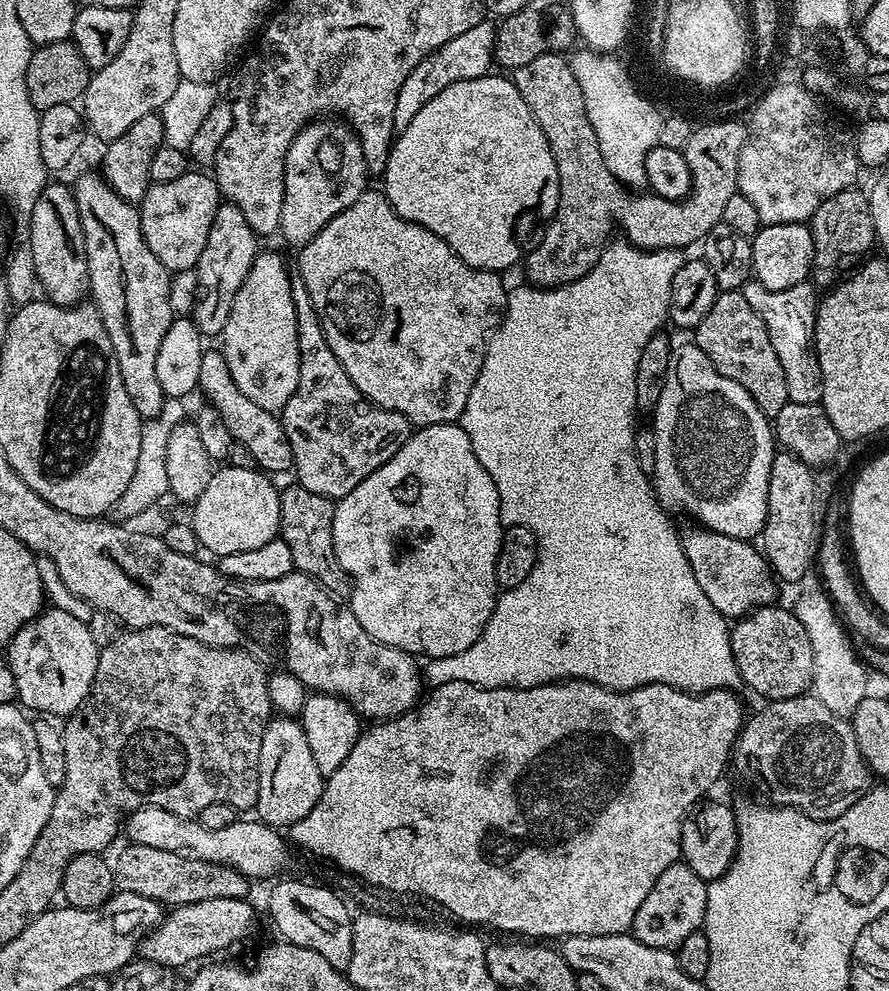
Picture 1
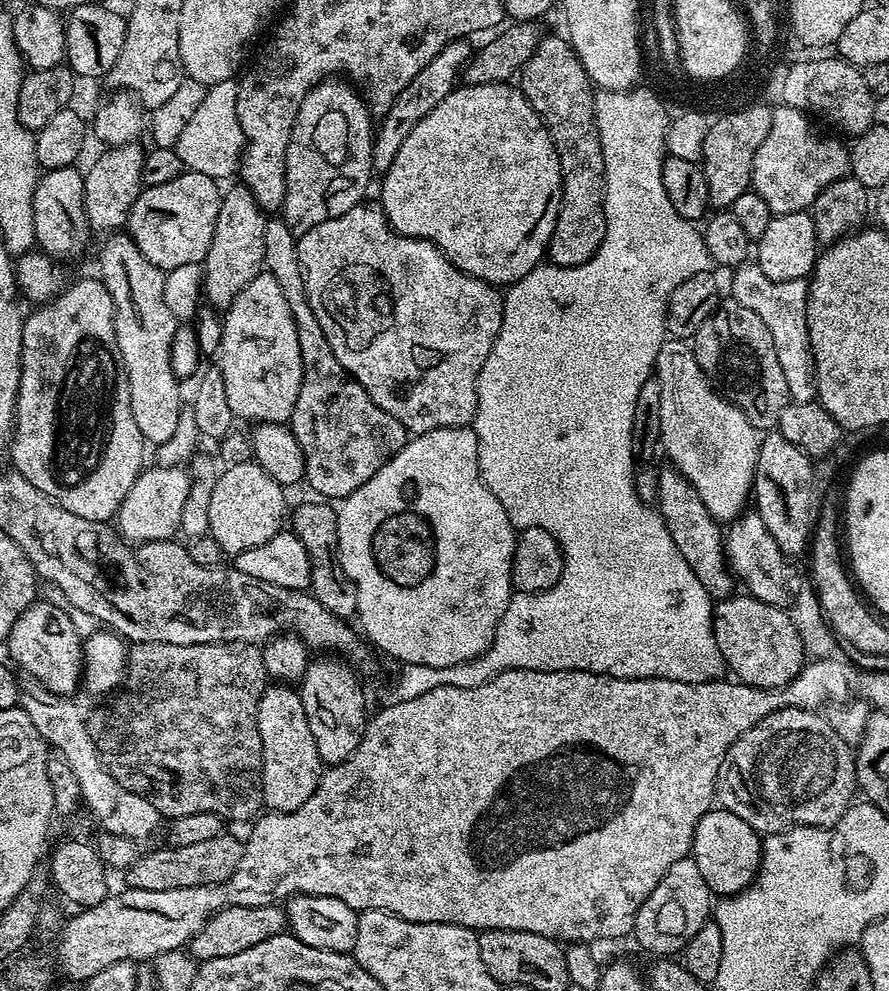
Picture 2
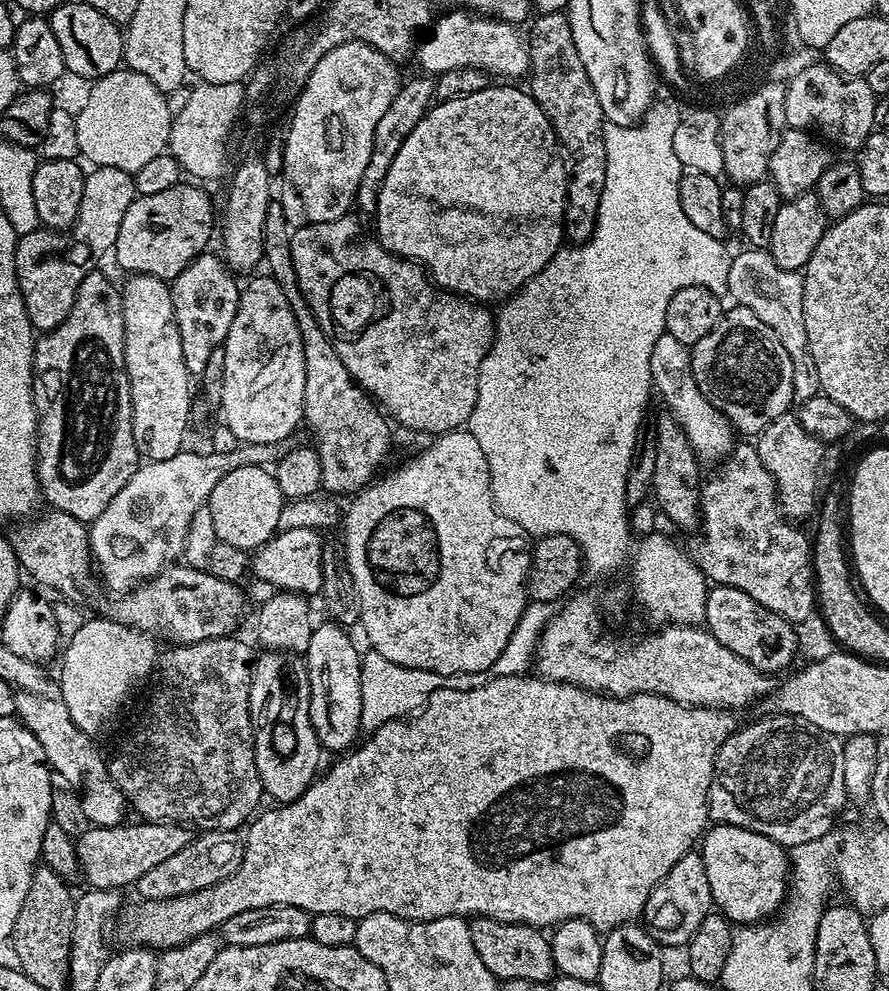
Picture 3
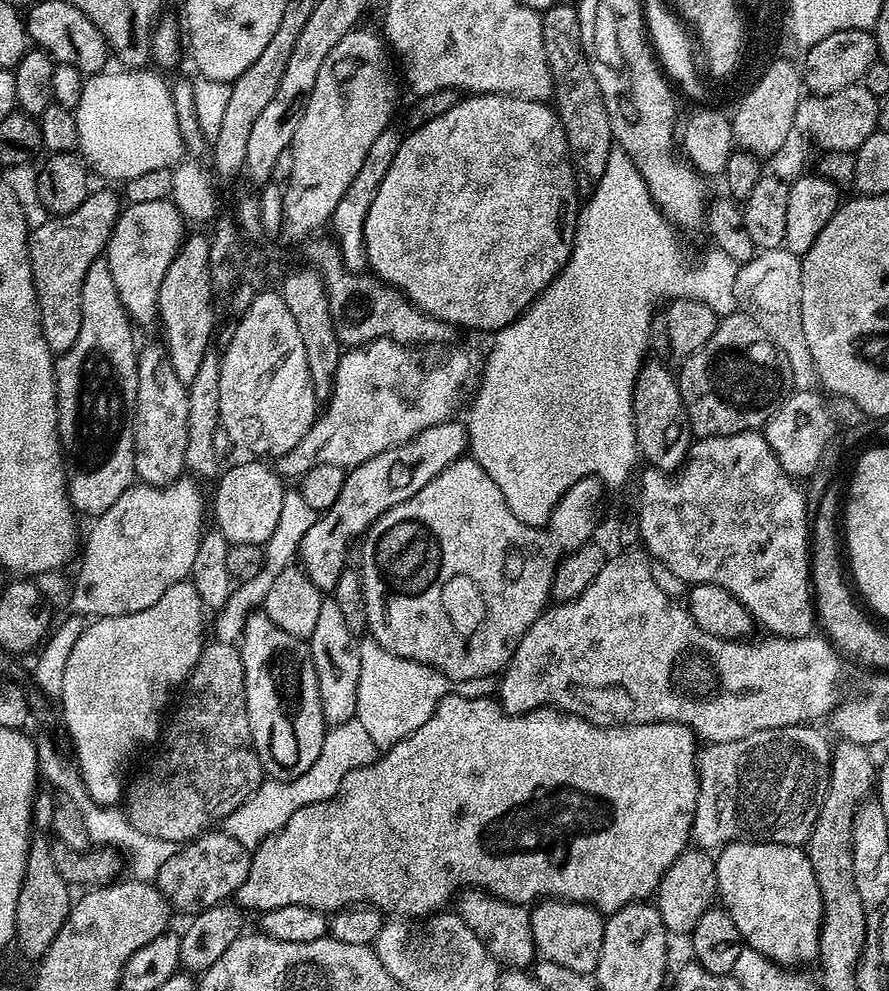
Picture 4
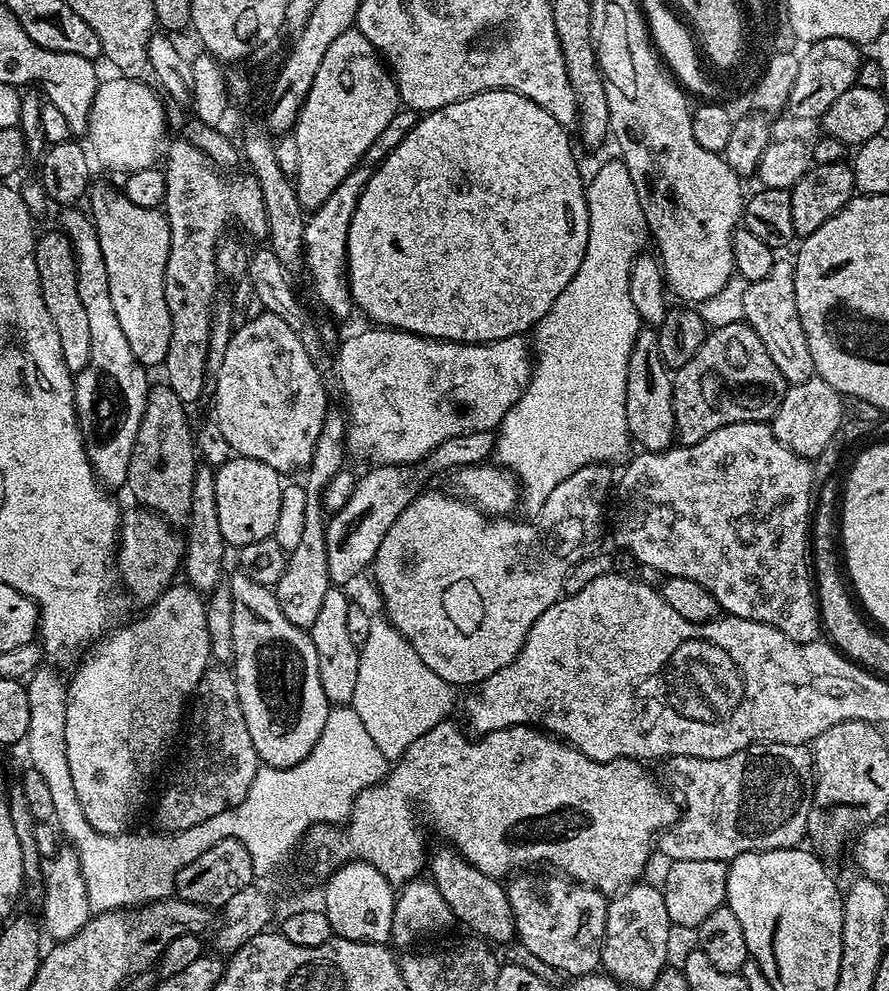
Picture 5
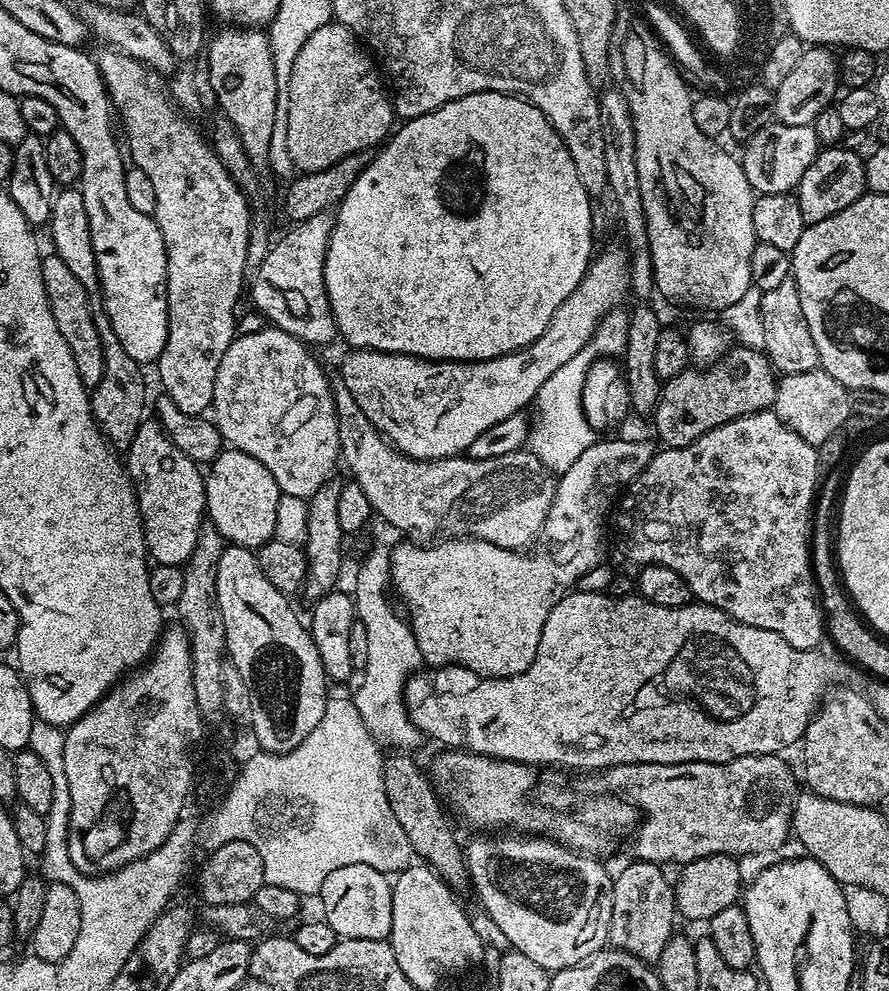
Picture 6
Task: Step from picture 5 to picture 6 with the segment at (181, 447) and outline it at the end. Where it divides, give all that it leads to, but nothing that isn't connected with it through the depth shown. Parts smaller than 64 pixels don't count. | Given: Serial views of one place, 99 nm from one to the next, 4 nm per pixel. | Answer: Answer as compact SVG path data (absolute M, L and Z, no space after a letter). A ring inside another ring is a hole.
M146 418L138 426L134 438L126 449L126 467L132 479L132 488L136 491L136 501L140 507L140 517L144 519L144 545L148 548L149 557L166 567L182 566L194 554L194 542L198 542L200 525L205 523L204 477L201 465L196 464L165 434L164 427L155 419Z

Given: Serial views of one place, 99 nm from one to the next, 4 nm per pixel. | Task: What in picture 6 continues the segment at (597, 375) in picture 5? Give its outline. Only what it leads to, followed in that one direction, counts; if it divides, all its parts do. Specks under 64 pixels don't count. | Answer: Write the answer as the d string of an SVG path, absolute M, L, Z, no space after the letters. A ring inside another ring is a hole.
M609 310L604 313L600 325L592 335L592 340L570 362L558 366L546 382L542 382L542 390L538 390L534 401L536 420L531 421L528 430L527 451L533 452L543 464L554 474L562 474L574 462L578 462L578 454L595 444L598 439L597 429L586 418L582 410L582 388L593 364L601 358L616 358L626 346L626 330L629 313L624 310Z

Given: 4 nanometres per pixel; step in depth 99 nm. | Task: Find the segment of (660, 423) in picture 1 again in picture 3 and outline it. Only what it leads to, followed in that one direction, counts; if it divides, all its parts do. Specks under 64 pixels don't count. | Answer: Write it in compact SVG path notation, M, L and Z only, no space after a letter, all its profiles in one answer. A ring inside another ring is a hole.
M664 331L654 342L654 350L650 350L650 374L655 391L660 392L667 411L678 422L678 426L686 434L697 460L723 461L734 447L734 429L730 421L717 410L713 404L698 390L698 382L692 377L692 354L689 345L678 342L669 332Z

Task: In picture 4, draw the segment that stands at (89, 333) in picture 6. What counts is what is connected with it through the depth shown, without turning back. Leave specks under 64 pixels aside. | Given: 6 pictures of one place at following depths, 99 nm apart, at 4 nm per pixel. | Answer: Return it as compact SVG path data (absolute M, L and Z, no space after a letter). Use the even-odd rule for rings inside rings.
M104 188L101 192L89 191L88 197L74 210L65 216L52 216L42 226L31 229L28 234L28 253L30 254L30 270L34 278L36 304L40 308L40 325L42 334L46 338L46 346L54 354L70 350L78 338L78 330L82 330L82 286L90 266L95 260L101 259L102 253L108 247L108 239L116 225L116 220L122 211L122 200L110 189Z

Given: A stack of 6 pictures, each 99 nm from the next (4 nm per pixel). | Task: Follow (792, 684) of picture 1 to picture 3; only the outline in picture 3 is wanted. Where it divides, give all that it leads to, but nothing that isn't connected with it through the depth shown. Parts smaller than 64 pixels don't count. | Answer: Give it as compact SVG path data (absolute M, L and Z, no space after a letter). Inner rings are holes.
M718 584L709 587L704 624L706 631L714 638L718 638L718 642L722 642L722 646L726 646L726 650L734 650L734 654L738 658L750 662L750 666L754 666L760 672L775 674L775 672L782 671L783 668L790 667L792 659L797 659L796 630L793 624L786 618L774 614L774 610L766 610L766 606L762 606L762 602L754 602L754 598L750 598L750 594L742 594L742 590L738 590L734 586Z

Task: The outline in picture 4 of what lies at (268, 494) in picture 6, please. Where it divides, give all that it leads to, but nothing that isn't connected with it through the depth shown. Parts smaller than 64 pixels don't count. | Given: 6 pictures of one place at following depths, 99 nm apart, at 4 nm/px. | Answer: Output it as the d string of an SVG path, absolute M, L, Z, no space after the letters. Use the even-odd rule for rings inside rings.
M248 458L245 464L225 467L215 481L216 497L211 497L210 512L216 515L215 527L225 536L229 544L250 542L267 545L270 534L282 511L282 498L286 491L285 481L267 463Z

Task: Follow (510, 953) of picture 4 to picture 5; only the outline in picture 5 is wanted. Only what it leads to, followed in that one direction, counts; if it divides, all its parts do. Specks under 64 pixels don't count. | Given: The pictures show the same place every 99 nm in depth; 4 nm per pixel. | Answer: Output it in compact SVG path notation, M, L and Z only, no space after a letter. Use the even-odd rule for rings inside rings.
M451 846L431 849L426 860L426 868L430 879L435 884L438 894L446 898L453 917L460 920L472 932L477 932L479 939L491 942L496 946L503 946L516 936L516 919L510 910L507 887L497 877L482 874L470 862L461 858L459 852Z

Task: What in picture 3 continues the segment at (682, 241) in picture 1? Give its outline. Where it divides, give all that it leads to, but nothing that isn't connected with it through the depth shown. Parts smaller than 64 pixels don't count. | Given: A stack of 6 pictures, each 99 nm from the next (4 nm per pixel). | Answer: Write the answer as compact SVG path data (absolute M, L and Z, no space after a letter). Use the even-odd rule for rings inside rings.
M542 12L527 25L527 28L529 73L526 77L526 88L534 102L538 102L542 114L546 114L546 118L552 124L554 134L560 141L563 155L566 157L568 197L564 203L564 239L572 246L585 244L596 229L598 202L602 202L604 189L604 111L598 102L598 94L594 94L594 86L590 86L590 74L586 74L586 66L582 66L582 58L578 58L578 46L574 46L574 34L570 30L567 15L564 12ZM778 83L776 86L762 85L736 105L723 109L720 116L722 162L724 176L733 185L747 186L768 176L770 154L774 154L774 146L778 146L780 133L789 127L785 107L785 85Z

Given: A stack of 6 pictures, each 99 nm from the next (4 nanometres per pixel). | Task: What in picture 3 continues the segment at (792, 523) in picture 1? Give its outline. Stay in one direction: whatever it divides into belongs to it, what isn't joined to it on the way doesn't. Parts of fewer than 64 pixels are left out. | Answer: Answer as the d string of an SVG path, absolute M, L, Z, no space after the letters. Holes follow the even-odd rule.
M794 414L774 418L755 437L754 447L762 466L776 480L776 503L787 519L801 522L818 508L817 469L825 445L818 438L806 434Z

